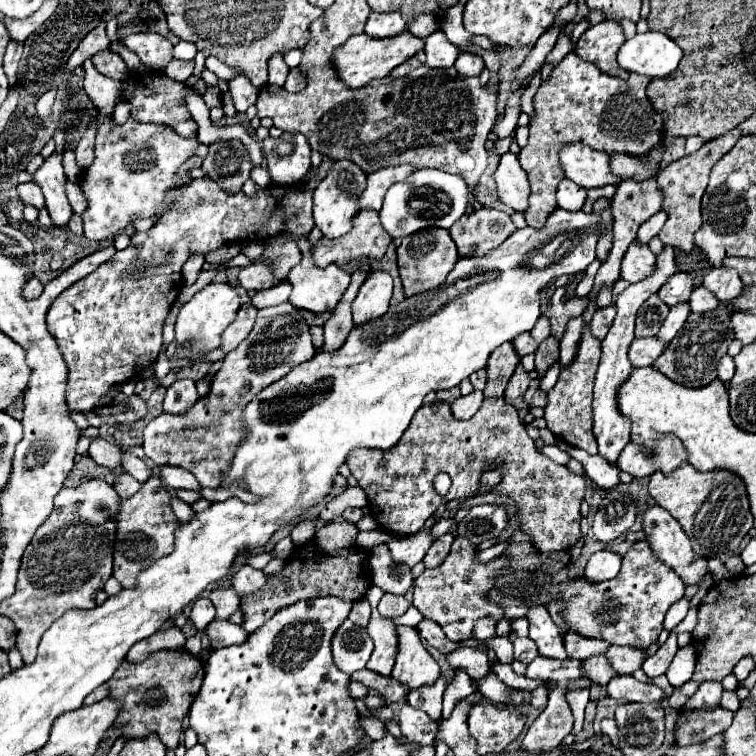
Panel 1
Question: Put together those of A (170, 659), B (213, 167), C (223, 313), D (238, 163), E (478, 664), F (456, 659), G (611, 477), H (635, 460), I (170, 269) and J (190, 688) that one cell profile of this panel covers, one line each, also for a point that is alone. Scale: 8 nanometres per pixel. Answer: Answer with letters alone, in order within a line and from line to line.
A J
B D
C
E F
G
H
I

